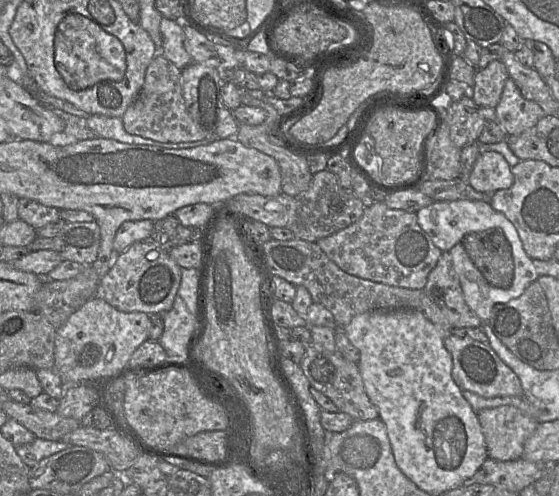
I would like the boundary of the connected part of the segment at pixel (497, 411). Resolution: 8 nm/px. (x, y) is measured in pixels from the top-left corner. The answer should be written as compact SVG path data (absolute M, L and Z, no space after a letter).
M512 405L486 408L477 413L488 458L510 461L521 458L524 444L539 423Z

